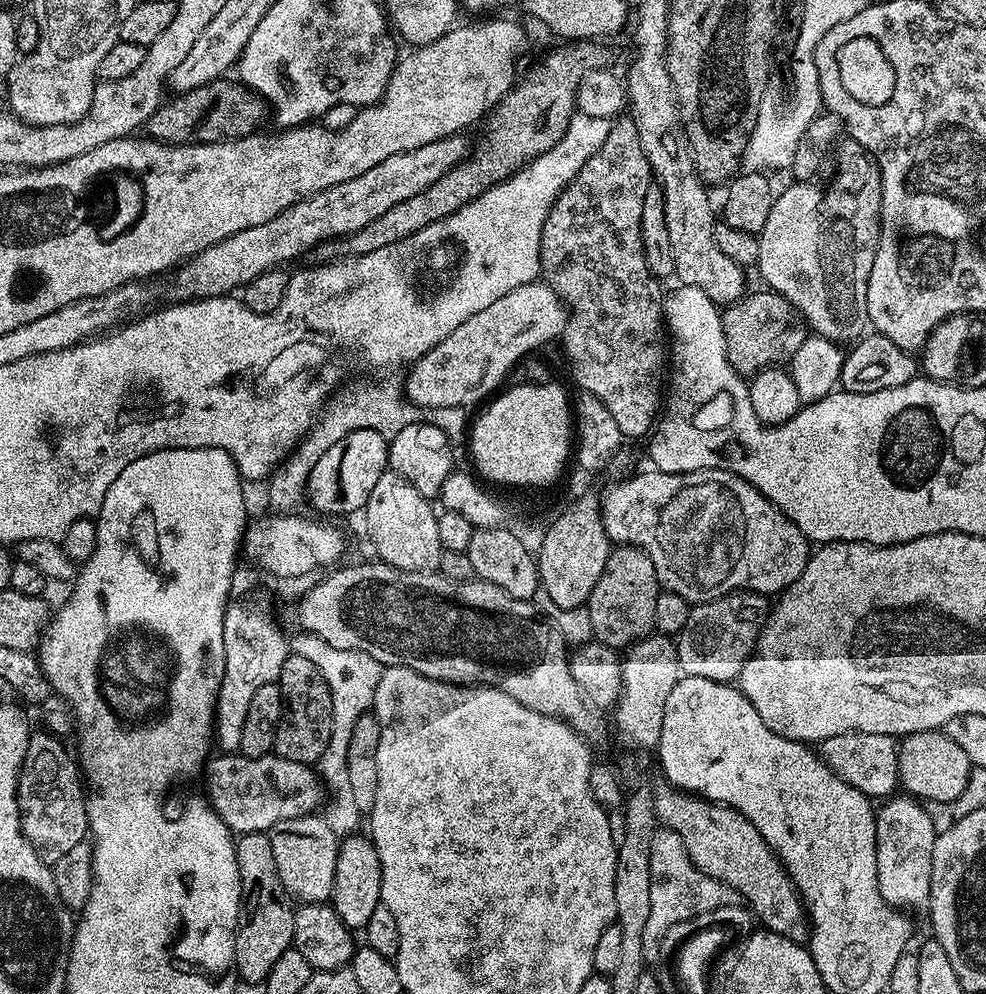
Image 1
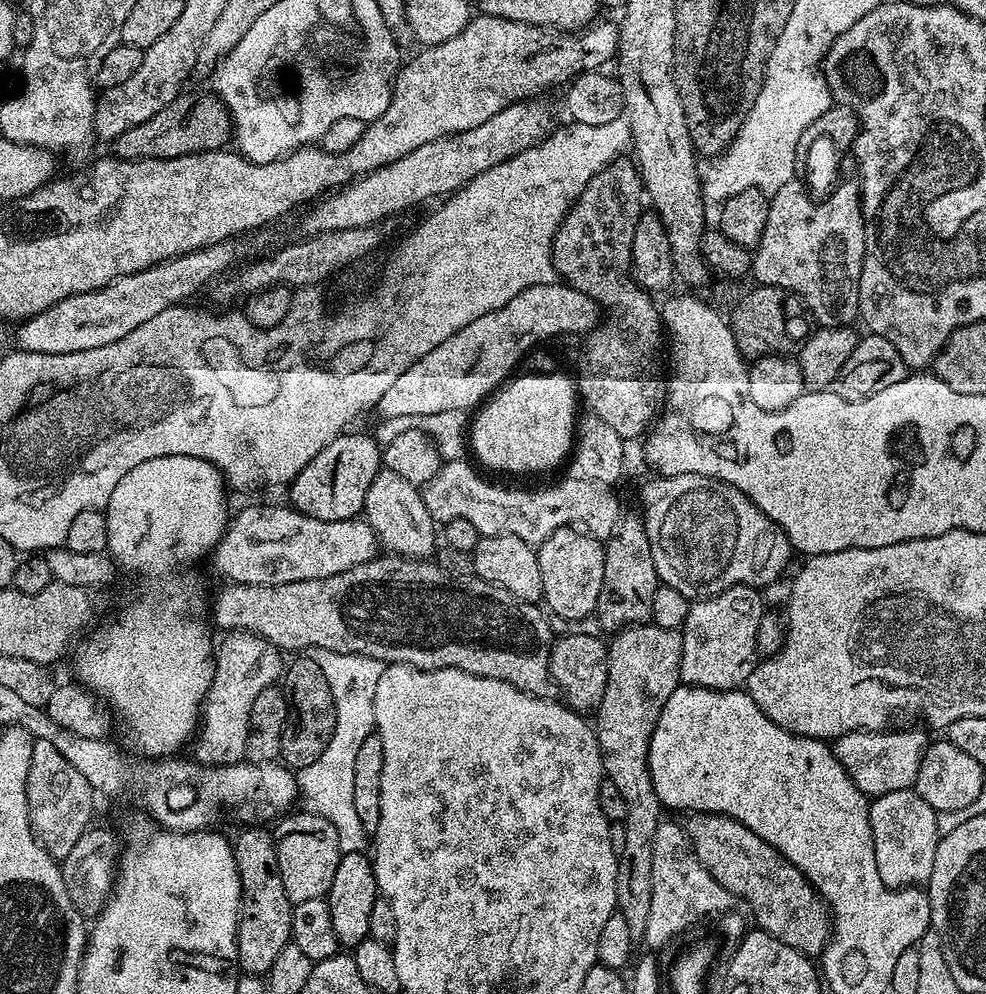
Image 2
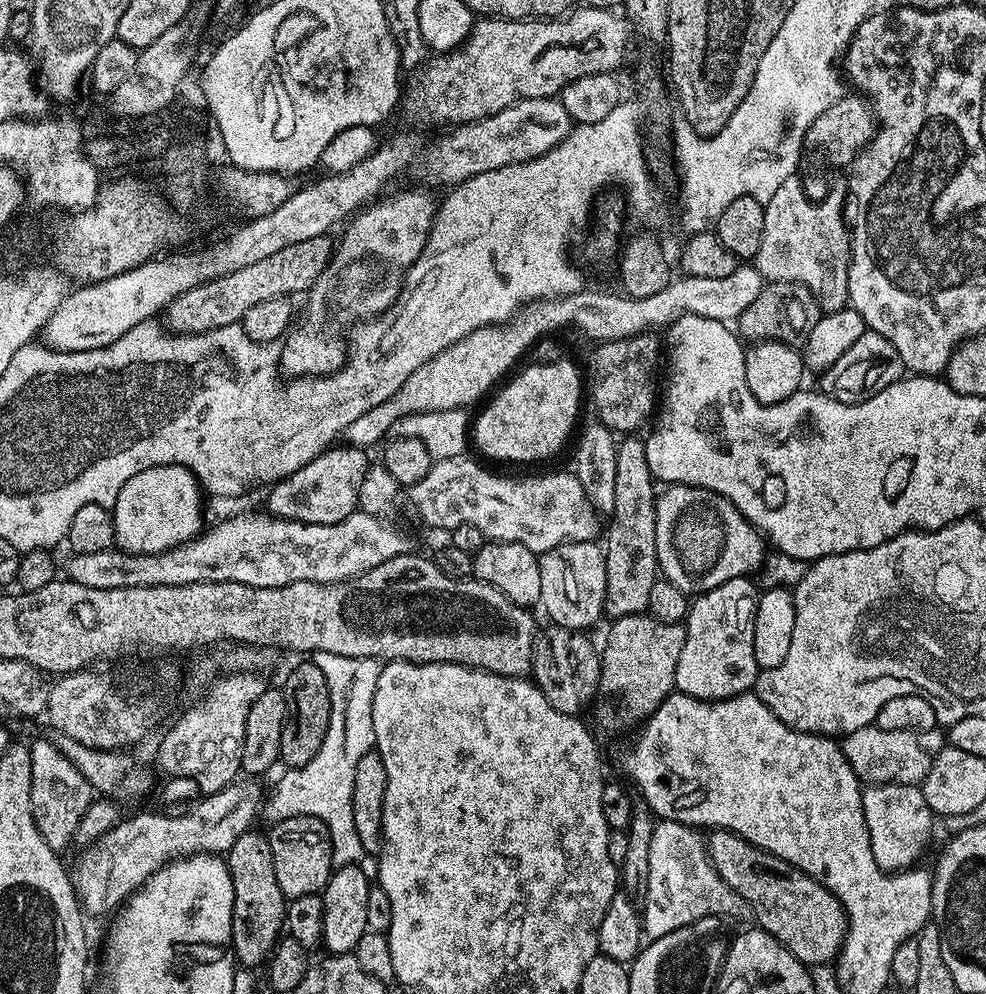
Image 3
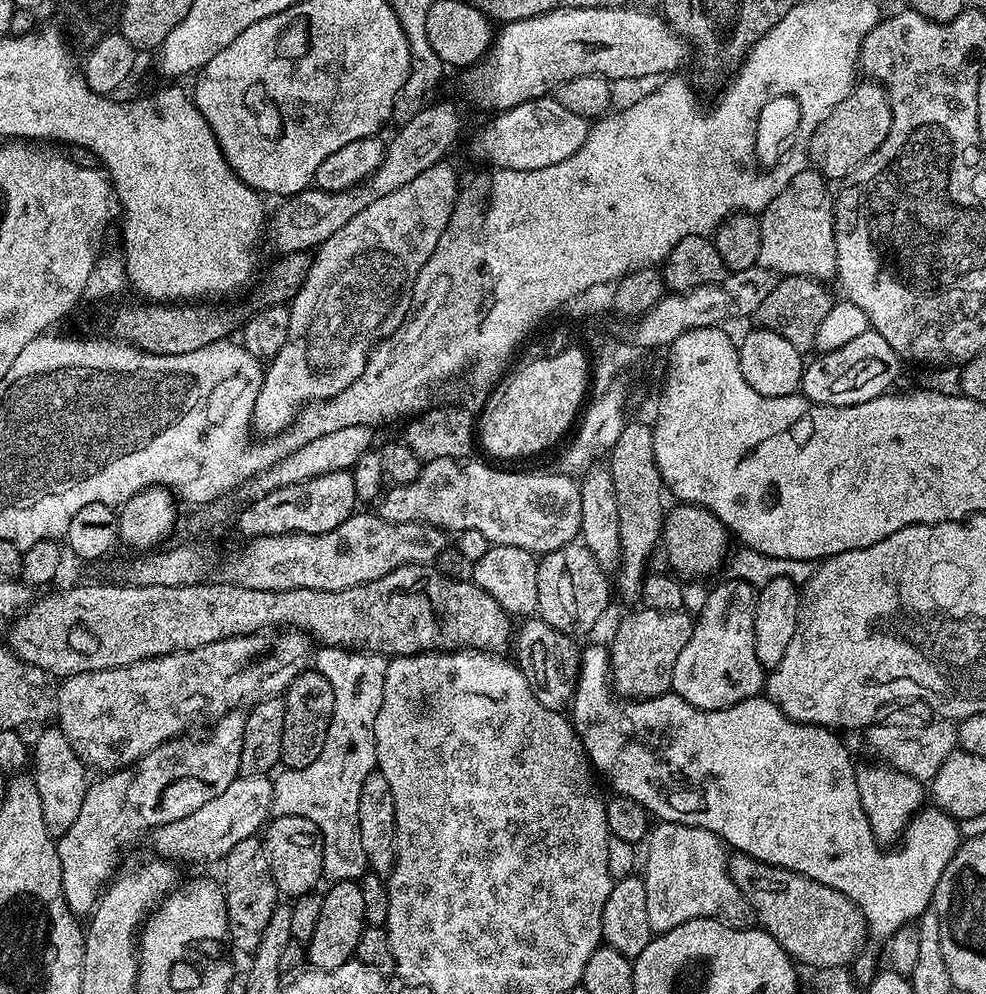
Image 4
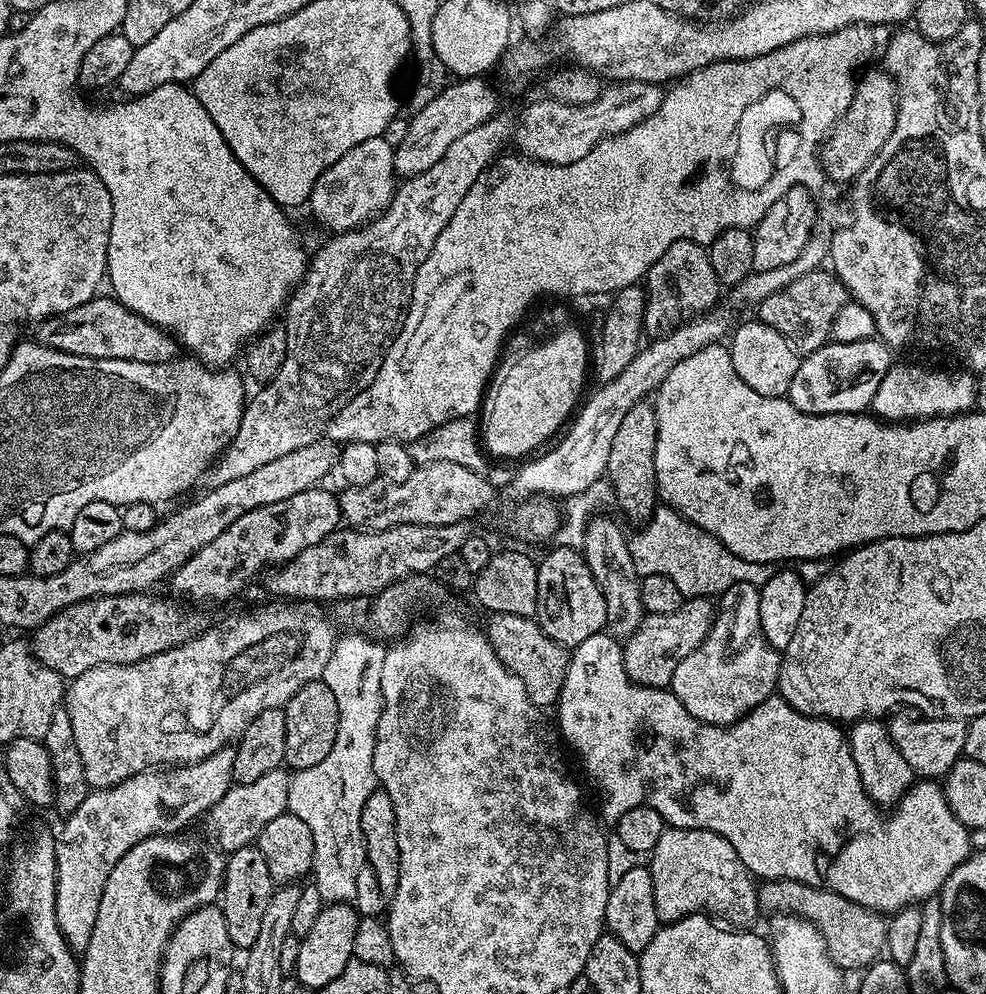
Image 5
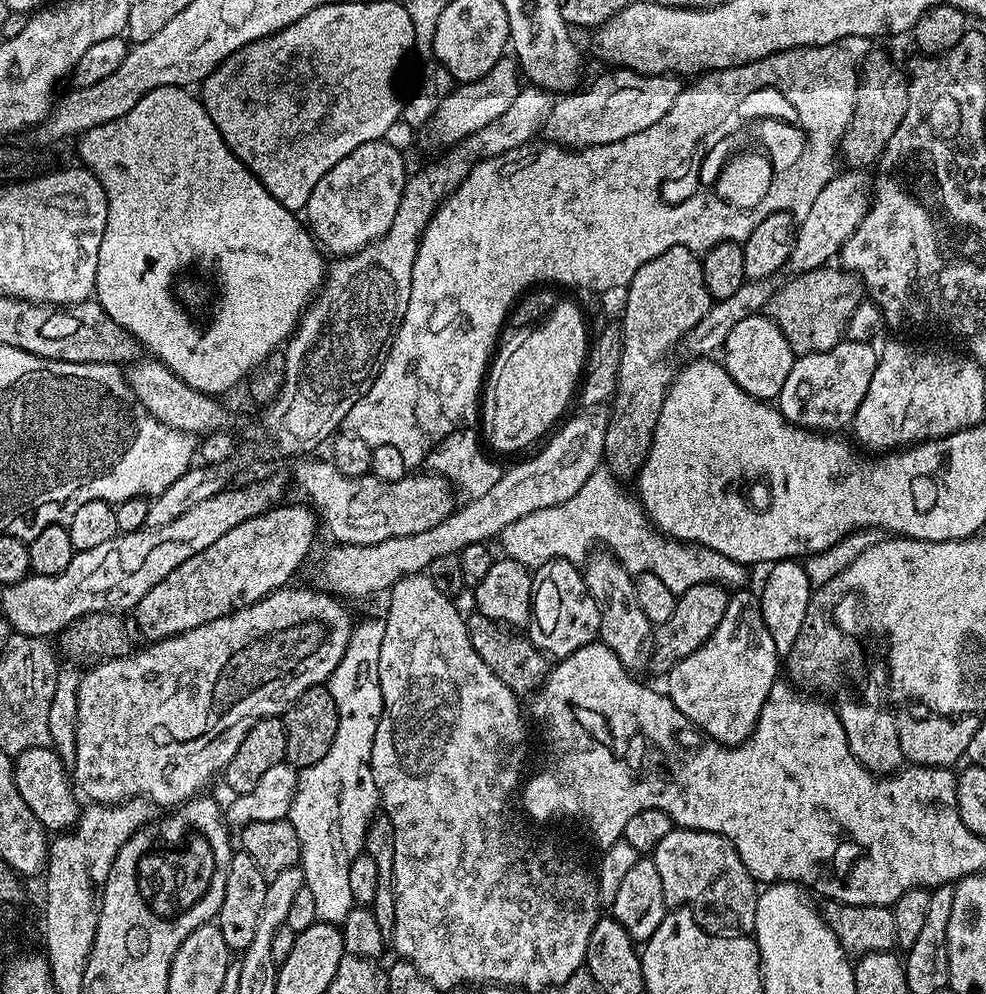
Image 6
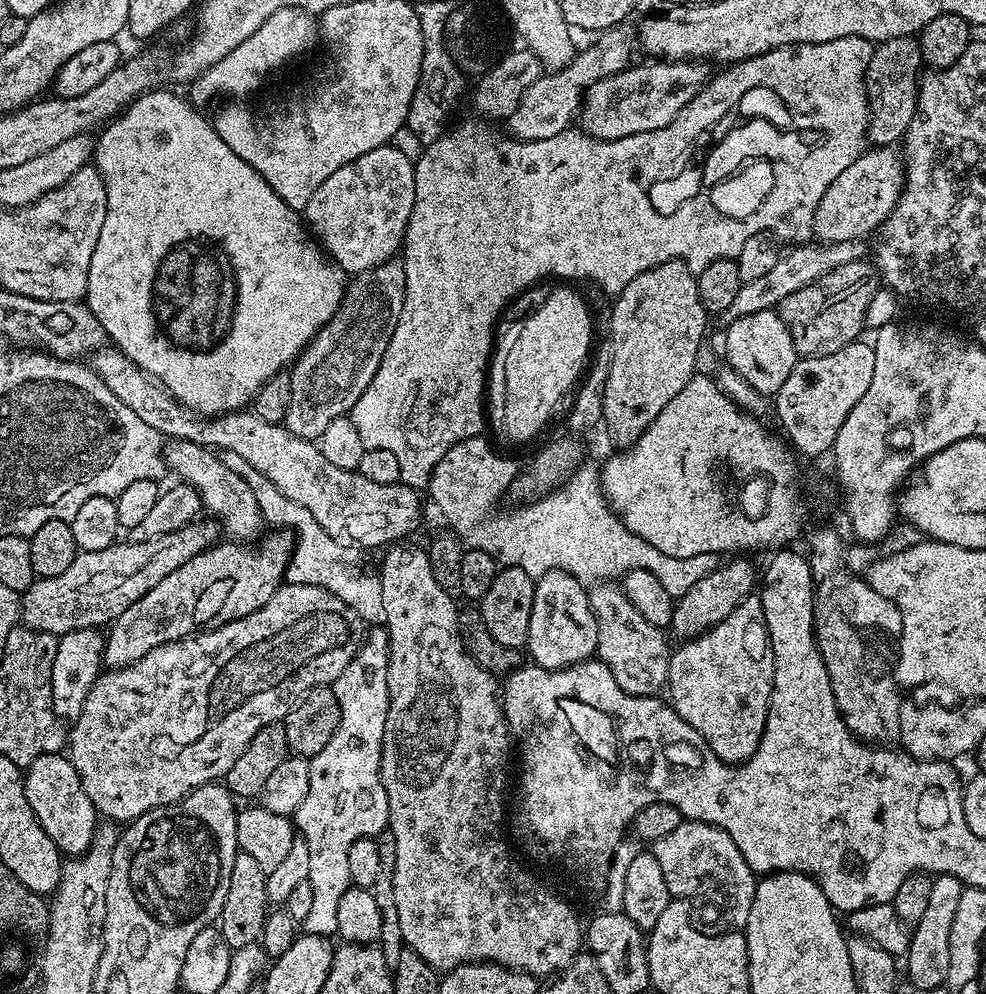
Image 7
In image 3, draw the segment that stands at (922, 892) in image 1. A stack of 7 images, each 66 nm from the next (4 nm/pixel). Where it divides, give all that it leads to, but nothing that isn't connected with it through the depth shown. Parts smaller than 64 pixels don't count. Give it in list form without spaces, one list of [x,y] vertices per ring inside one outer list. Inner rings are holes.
[[[874,784],[863,789],[862,806],[866,814],[866,830],[874,850],[874,862],[886,872],[895,872],[911,865],[920,852],[934,814],[924,797],[923,787],[914,784]]]

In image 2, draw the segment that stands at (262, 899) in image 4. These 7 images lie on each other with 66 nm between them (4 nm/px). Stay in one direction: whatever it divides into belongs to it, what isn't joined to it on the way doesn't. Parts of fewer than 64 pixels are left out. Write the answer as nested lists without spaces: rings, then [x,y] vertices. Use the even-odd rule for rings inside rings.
[[[248,826],[232,844],[232,853],[238,866],[240,879],[240,924],[236,928],[236,959],[245,973],[263,977],[274,966],[274,958],[282,951],[282,946],[290,943],[292,938],[292,903],[286,898],[286,886],[278,874],[278,854],[276,837],[264,826]]]

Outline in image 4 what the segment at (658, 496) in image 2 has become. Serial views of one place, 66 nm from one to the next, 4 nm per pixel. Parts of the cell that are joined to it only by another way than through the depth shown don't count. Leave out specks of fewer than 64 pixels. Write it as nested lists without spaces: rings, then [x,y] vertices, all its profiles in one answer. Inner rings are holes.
[[[683,502],[675,505],[677,508],[667,513],[664,517],[662,531],[662,552],[668,555],[672,563],[671,571],[677,577],[684,576],[708,576],[716,572],[720,567],[725,567],[730,556],[730,533],[724,524],[708,508],[701,508],[698,504],[686,504]]]

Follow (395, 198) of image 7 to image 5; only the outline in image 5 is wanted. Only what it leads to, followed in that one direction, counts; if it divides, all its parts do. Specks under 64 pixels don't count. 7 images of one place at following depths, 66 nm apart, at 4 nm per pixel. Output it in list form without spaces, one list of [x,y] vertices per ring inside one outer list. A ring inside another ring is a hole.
[[[384,136],[368,138],[342,154],[338,161],[322,172],[311,191],[308,208],[328,228],[327,231],[338,233],[359,228],[387,208],[396,189],[394,152],[395,147],[388,144]]]

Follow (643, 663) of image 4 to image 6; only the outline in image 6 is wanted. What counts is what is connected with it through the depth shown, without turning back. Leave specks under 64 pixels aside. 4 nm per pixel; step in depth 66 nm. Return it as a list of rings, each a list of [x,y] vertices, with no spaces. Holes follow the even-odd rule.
[[[722,584],[690,586],[690,590],[677,599],[676,613],[655,629],[650,649],[651,671],[666,674],[675,664],[682,662],[682,658],[694,654],[694,650],[698,650],[698,646],[718,630],[718,622],[722,622],[722,614],[726,614],[729,595],[729,589]]]

